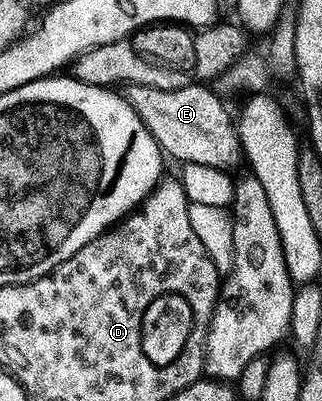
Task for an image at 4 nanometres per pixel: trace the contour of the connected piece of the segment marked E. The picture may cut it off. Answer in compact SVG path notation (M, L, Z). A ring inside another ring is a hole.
M192 82L185 87L169 91L147 85L127 85L121 93L126 102L137 112L139 119L149 128L150 134L157 140L160 149L170 159L173 157L181 164L195 163L229 172L243 160L238 127L222 100L208 88L210 88L208 85L201 82Z

